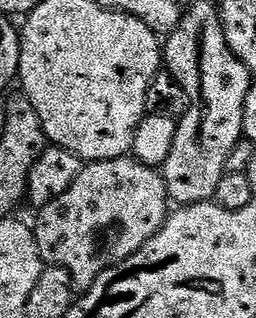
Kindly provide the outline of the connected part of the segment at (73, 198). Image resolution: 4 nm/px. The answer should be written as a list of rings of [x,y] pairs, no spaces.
[[[120,156],[117,160],[94,160],[81,167],[78,178],[62,198],[54,198],[39,209],[40,221],[34,224],[36,245],[45,265],[64,268],[72,275],[77,289],[86,290],[110,266],[121,264],[130,254],[137,252],[167,222],[170,215],[170,201],[164,176],[159,171],[135,158]]]

